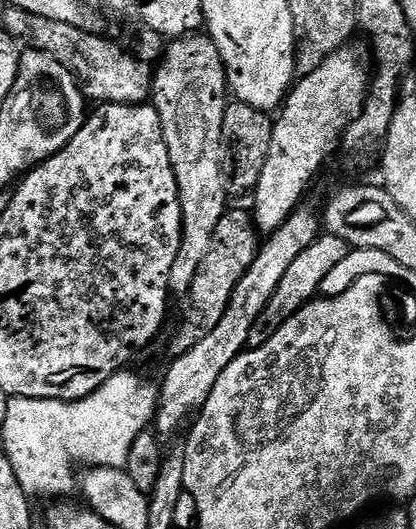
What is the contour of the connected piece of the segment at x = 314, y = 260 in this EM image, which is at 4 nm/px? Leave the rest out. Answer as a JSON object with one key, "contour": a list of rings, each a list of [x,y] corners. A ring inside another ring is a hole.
{"contour":[[[323,233],[313,241],[313,245],[309,245],[309,249],[305,249],[305,253],[300,253],[297,261],[293,261],[293,265],[289,265],[285,277],[281,277],[281,285],[277,285],[269,305],[261,313],[261,317],[257,317],[257,321],[253,324],[247,342],[248,348],[265,345],[265,341],[269,341],[269,337],[273,337],[273,333],[277,333],[277,329],[281,329],[281,325],[285,325],[285,321],[289,321],[289,317],[296,315],[303,306],[316,298],[320,294],[319,286],[321,281],[325,281],[325,276],[337,264],[345,261],[348,250],[347,243],[341,241],[341,237],[333,237]]]}

